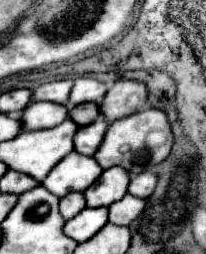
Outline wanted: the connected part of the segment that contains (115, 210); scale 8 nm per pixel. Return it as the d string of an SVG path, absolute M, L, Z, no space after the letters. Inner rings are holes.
M128 193L120 201L116 201L116 203L110 205L110 209L108 209L110 211L108 221L114 223L114 225L130 225L144 211L144 205L146 205L146 199L132 197Z

